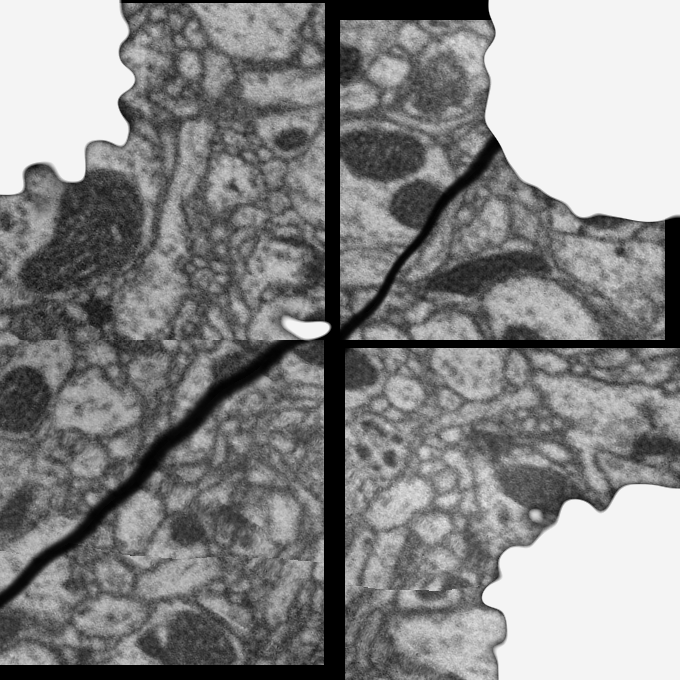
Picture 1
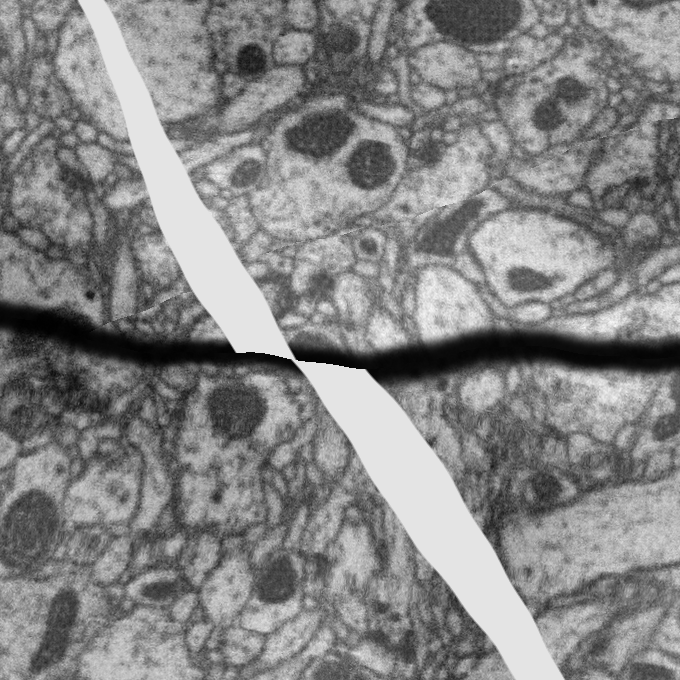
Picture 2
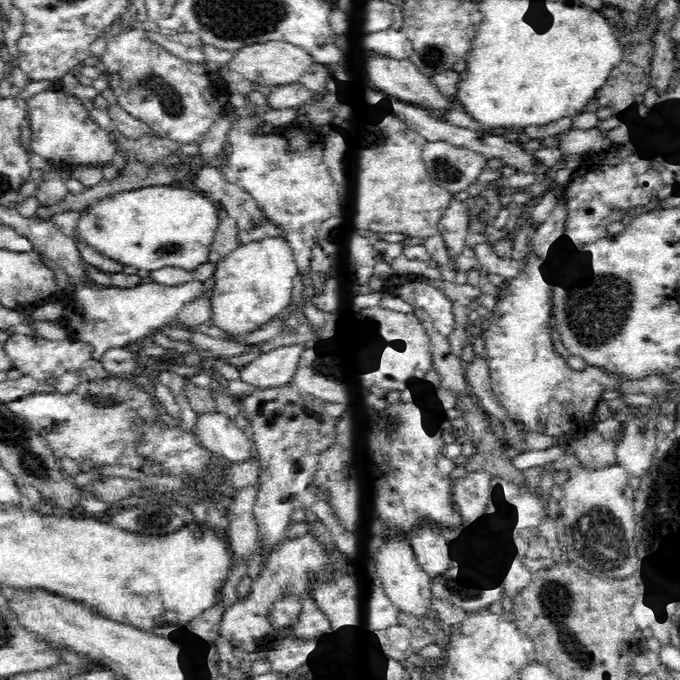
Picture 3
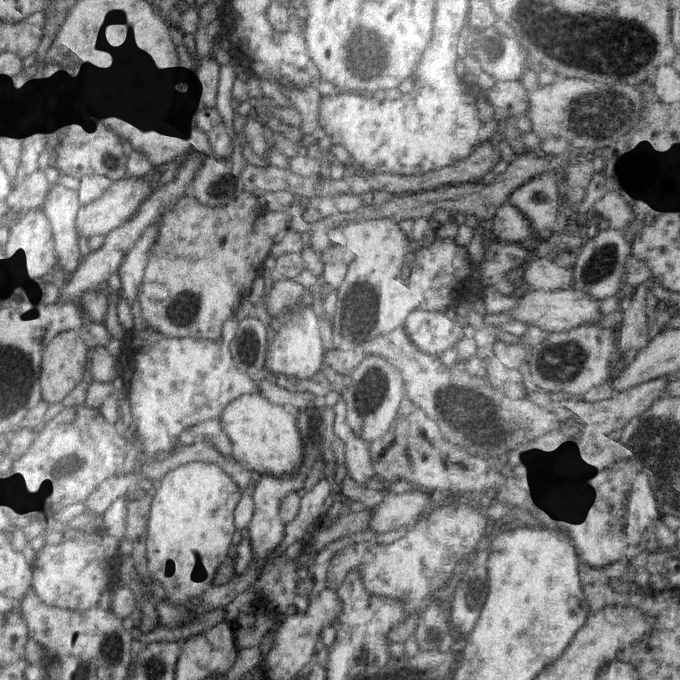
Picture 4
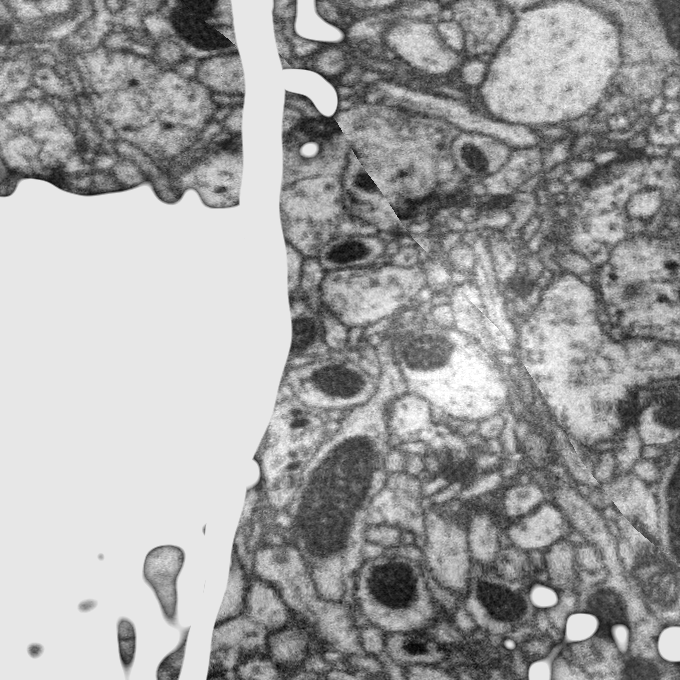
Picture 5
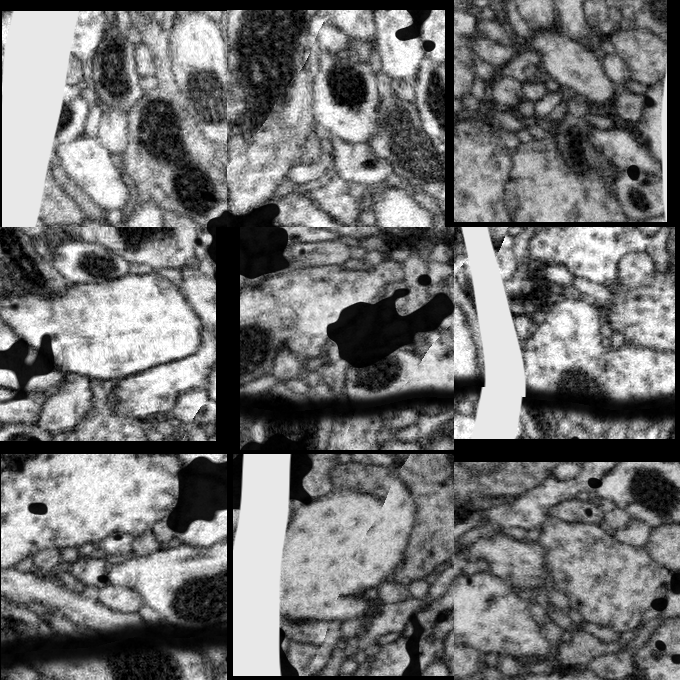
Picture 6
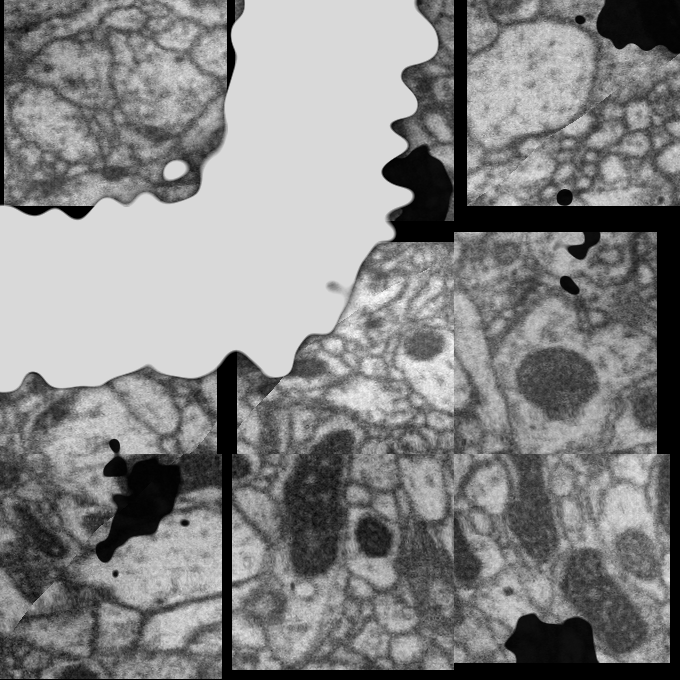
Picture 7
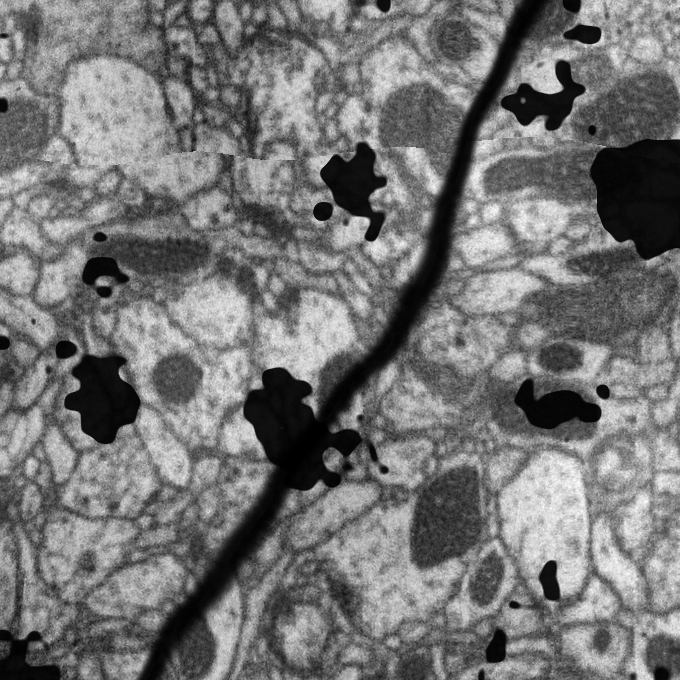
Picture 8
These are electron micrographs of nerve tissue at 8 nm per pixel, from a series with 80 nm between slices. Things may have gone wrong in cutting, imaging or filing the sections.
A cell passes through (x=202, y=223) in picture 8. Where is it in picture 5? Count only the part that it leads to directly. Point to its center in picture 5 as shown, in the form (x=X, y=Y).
(x=478, y=155)

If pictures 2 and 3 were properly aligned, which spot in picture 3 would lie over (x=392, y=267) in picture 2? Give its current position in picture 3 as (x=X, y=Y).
(x=313, y=248)

